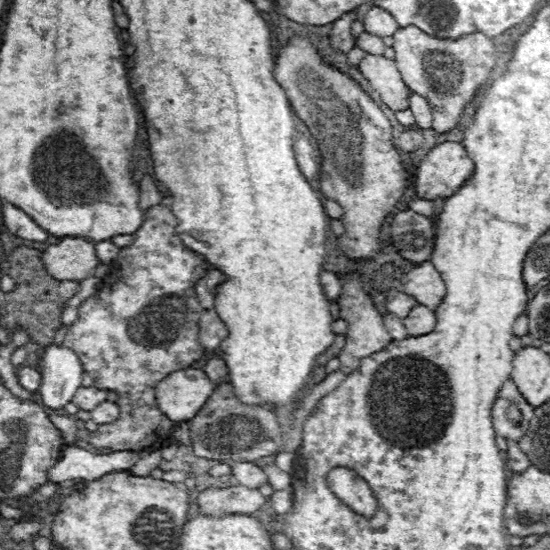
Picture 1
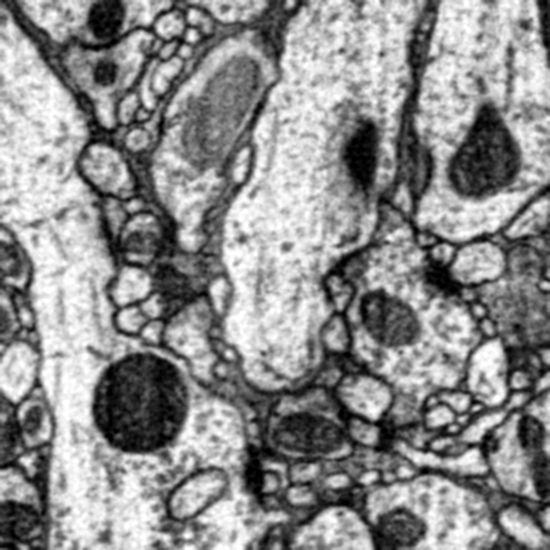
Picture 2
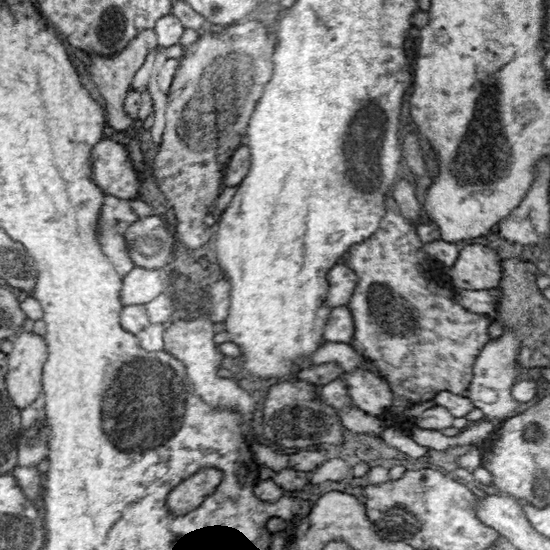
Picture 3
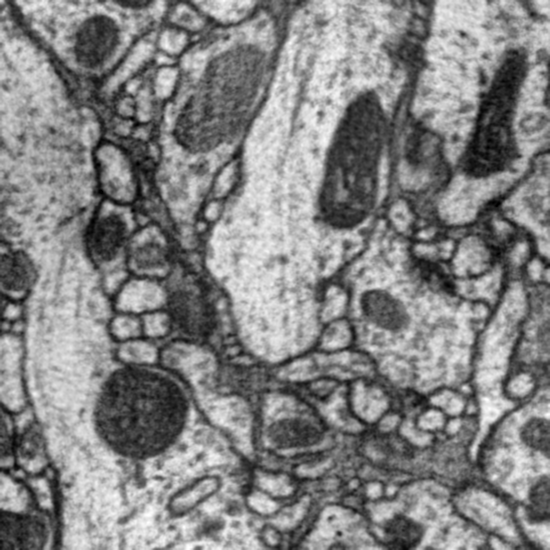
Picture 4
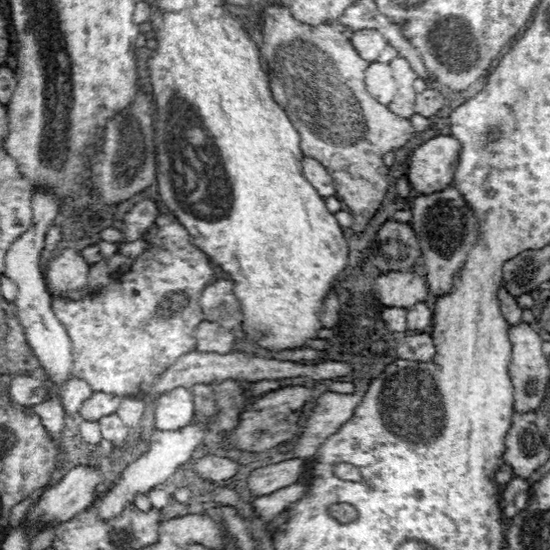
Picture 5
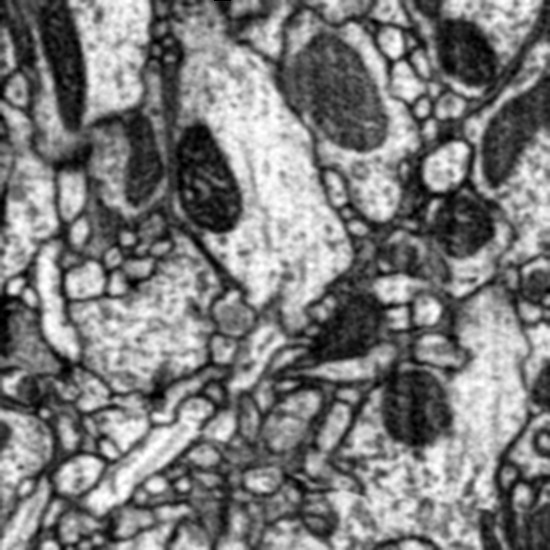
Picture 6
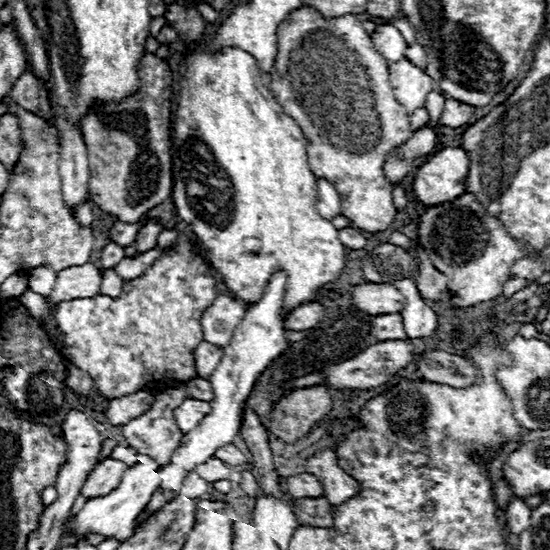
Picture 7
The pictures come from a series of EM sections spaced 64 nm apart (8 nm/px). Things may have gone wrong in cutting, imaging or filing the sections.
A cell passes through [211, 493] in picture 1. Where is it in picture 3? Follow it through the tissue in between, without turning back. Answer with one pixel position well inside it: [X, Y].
[291, 480]

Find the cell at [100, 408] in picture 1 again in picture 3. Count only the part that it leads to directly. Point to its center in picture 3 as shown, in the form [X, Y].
[439, 419]

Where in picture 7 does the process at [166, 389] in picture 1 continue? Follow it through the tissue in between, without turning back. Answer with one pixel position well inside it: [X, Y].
[186, 416]

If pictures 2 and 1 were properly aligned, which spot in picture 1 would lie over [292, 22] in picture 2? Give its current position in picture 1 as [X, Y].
[257, 22]

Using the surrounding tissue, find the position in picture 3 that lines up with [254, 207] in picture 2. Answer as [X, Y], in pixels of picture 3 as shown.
[258, 199]

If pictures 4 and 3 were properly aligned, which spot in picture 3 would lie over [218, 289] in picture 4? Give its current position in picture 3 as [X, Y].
[222, 276]

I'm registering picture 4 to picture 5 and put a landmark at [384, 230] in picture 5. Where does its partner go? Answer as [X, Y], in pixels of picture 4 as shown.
[164, 237]

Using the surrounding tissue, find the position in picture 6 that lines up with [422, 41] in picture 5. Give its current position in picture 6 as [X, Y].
[438, 41]

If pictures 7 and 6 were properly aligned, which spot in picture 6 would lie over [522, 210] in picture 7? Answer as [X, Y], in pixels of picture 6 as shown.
[524, 195]

